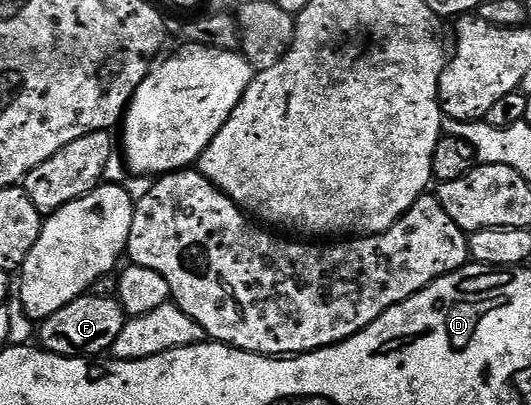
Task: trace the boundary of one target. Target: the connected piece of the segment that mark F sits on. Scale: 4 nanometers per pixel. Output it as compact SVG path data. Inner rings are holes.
M86 294L63 306L63 310L55 310L55 314L40 321L39 344L44 351L51 354L97 358L112 349L115 338L119 338L123 331L126 319L125 312L116 298Z

